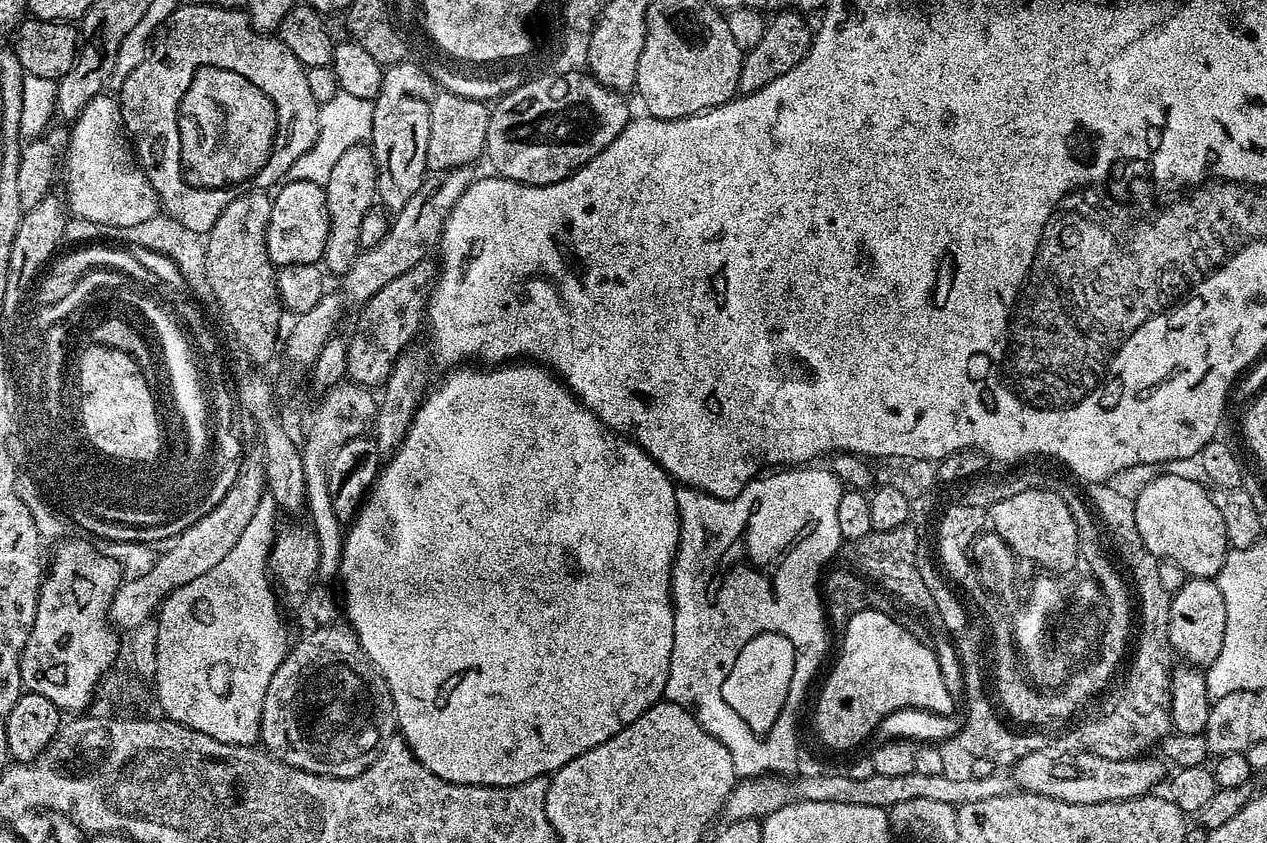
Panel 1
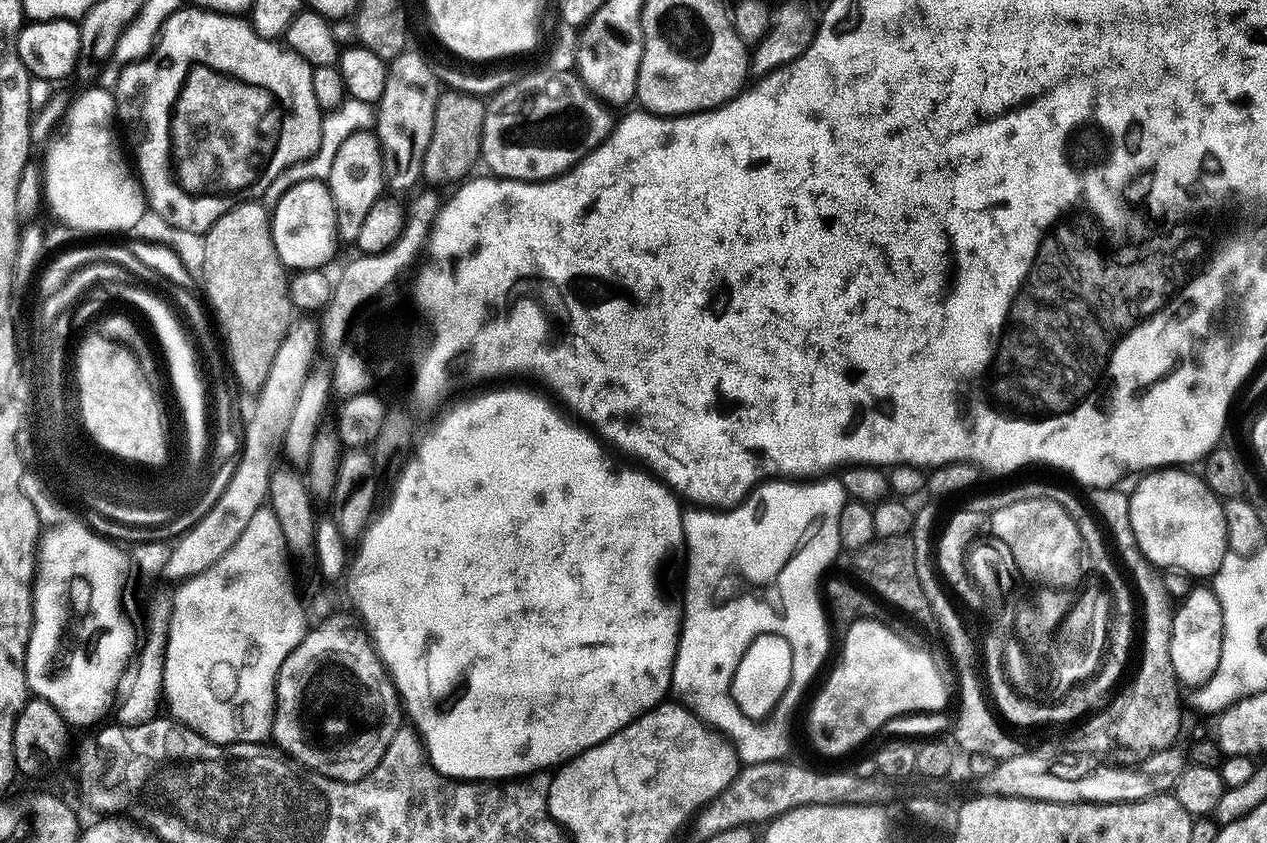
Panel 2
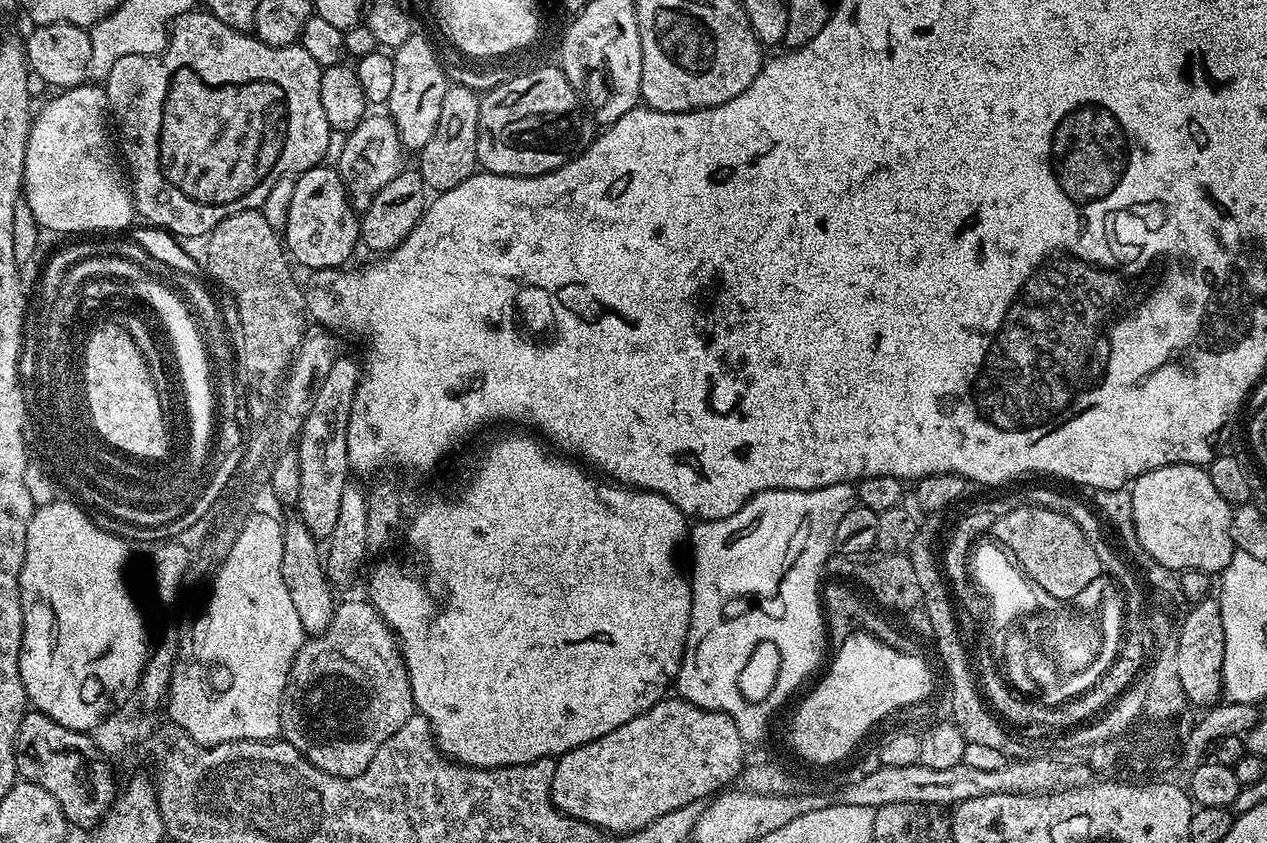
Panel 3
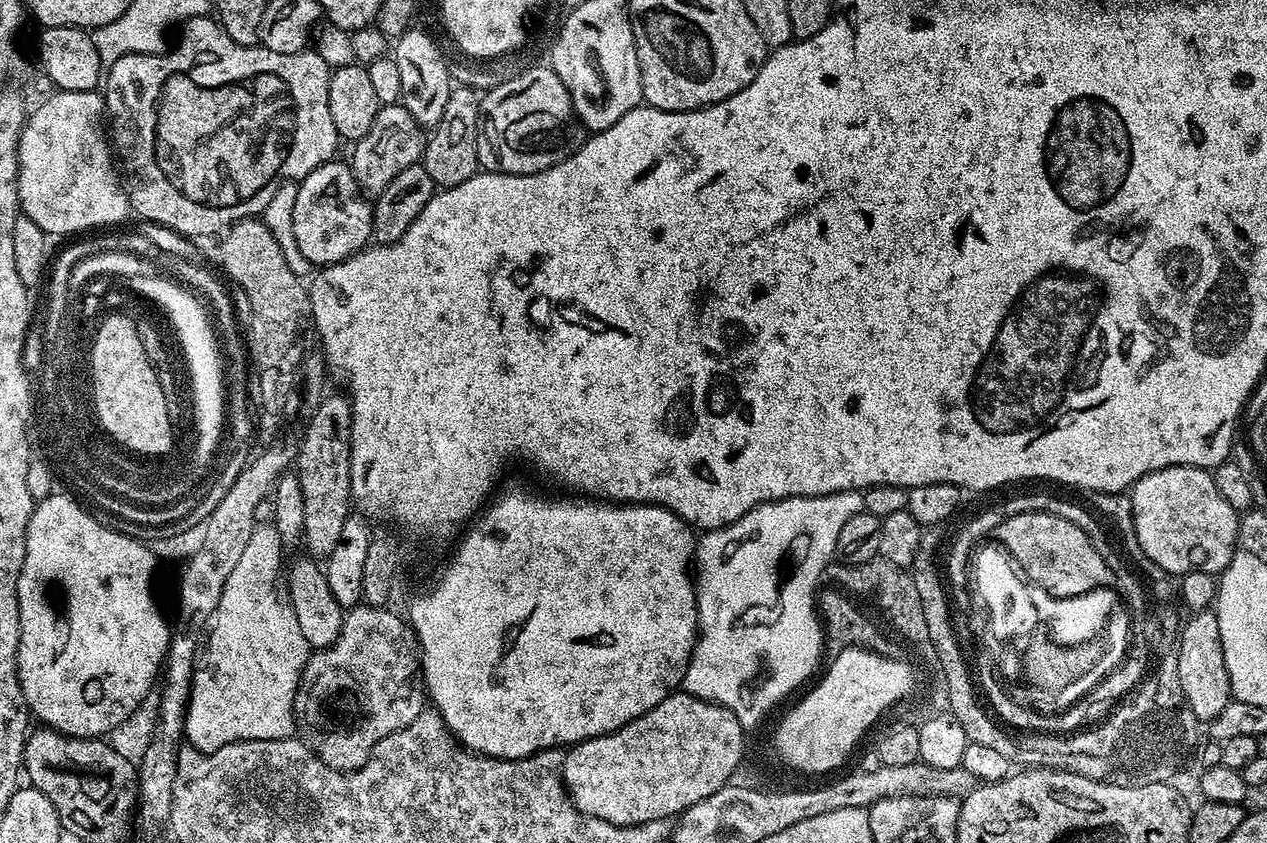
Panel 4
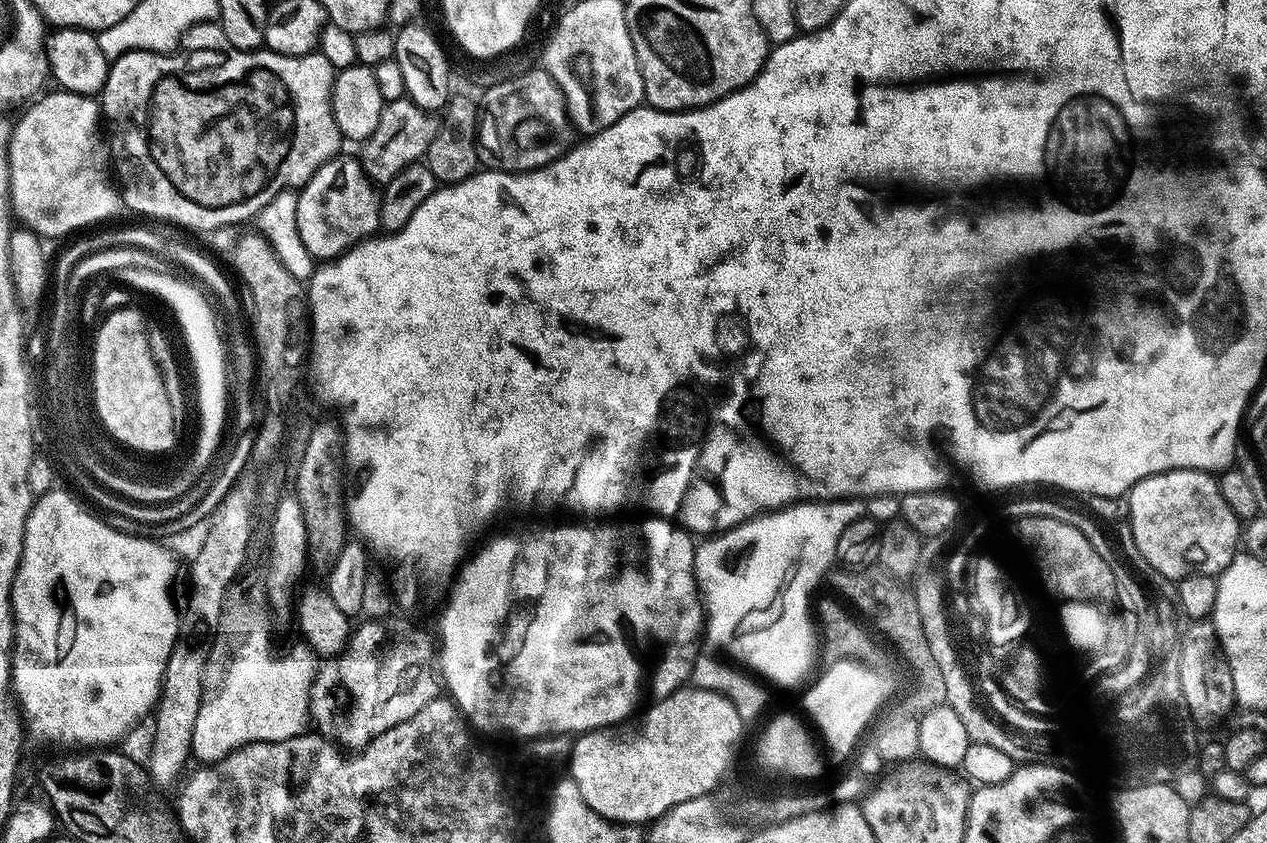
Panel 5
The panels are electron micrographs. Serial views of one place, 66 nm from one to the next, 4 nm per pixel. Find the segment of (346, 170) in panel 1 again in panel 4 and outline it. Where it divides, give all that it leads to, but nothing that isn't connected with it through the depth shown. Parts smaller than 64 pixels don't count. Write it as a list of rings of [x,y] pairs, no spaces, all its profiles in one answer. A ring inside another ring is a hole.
[[[403,104],[381,106],[374,118],[374,126],[370,126],[362,139],[351,145],[350,167],[361,189],[368,194],[379,194],[386,186],[390,186],[397,174],[406,170],[406,166],[421,163],[425,143],[425,129],[416,123]]]

